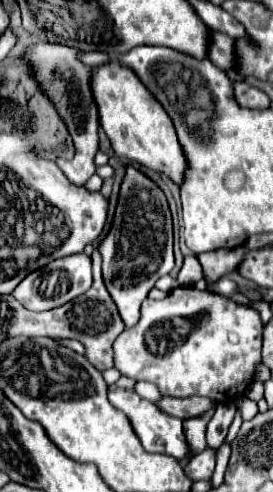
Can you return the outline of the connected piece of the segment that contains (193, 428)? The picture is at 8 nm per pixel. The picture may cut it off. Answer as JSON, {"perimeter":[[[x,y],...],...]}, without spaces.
{"perimeter":[[[214,408],[206,410],[202,416],[196,416],[196,418],[190,418],[190,420],[184,420],[184,434],[186,434],[186,440],[190,444],[190,448],[194,448],[194,454],[196,452],[202,452],[206,448],[206,438],[204,438],[204,432],[206,432],[206,426],[210,422],[214,414]]]}

